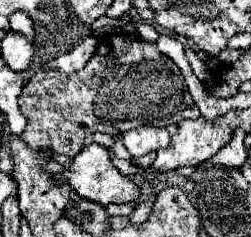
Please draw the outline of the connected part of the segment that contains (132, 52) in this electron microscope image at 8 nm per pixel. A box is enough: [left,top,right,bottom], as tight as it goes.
[19,34,199,158]

